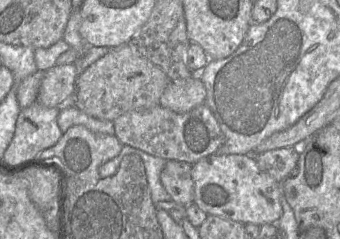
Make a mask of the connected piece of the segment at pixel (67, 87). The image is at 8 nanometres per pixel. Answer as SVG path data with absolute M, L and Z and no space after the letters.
M75 64L55 65L45 71L36 102L48 108L62 107L74 98L78 68Z

